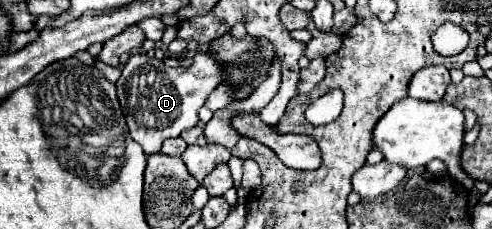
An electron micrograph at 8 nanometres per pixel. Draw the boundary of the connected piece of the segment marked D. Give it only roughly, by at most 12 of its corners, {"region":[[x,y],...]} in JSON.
{"region":[[131,56],[117,96],[145,154],[197,126],[221,66]]}

